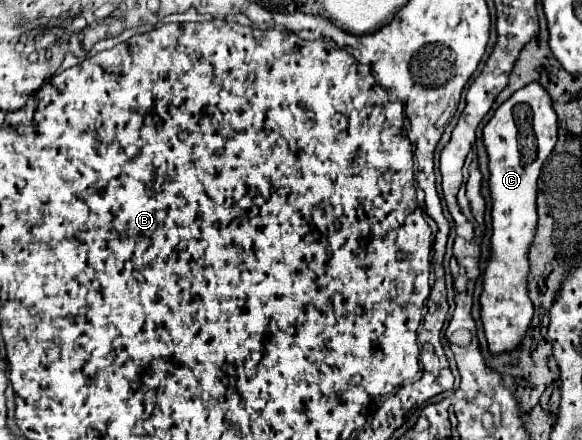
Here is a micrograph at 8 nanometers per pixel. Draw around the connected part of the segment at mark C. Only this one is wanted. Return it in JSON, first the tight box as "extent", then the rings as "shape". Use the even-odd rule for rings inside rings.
{"extent":[480,83,558,355],"shape":[[[528,83],[504,101],[494,117],[484,127],[484,147],[490,169],[490,199],[492,199],[492,239],[490,257],[482,279],[480,319],[484,325],[490,355],[502,355],[520,347],[526,337],[534,305],[528,297],[528,251],[538,229],[536,195],[538,177],[544,161],[552,153],[558,139],[558,121],[552,109],[550,95],[540,83]],[[520,133],[520,149],[518,149]]]}

